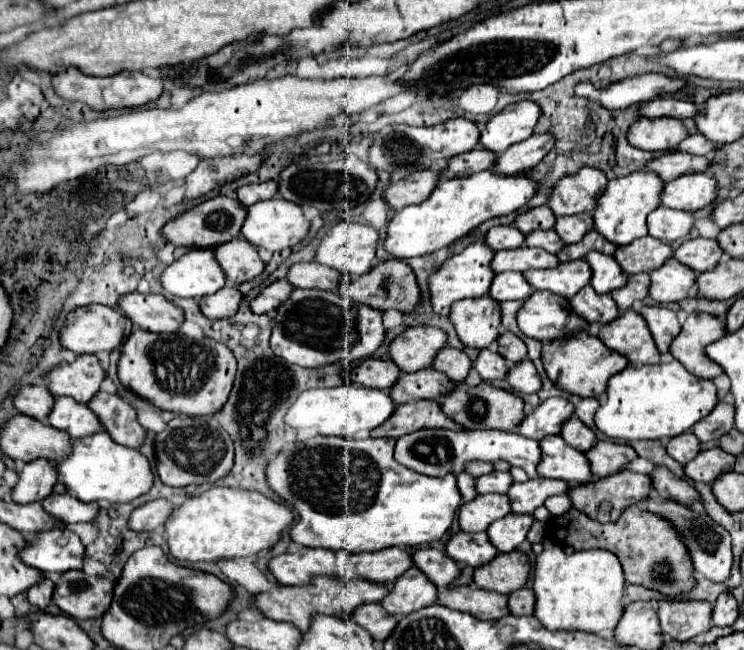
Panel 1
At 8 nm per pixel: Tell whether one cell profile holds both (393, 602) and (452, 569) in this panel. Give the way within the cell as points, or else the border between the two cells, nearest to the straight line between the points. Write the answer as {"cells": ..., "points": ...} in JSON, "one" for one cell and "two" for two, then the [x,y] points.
{"cells":"two","points":[[414,565],[417,568],[419,568],[419,570],[423,572],[423,574],[438,588]]}

